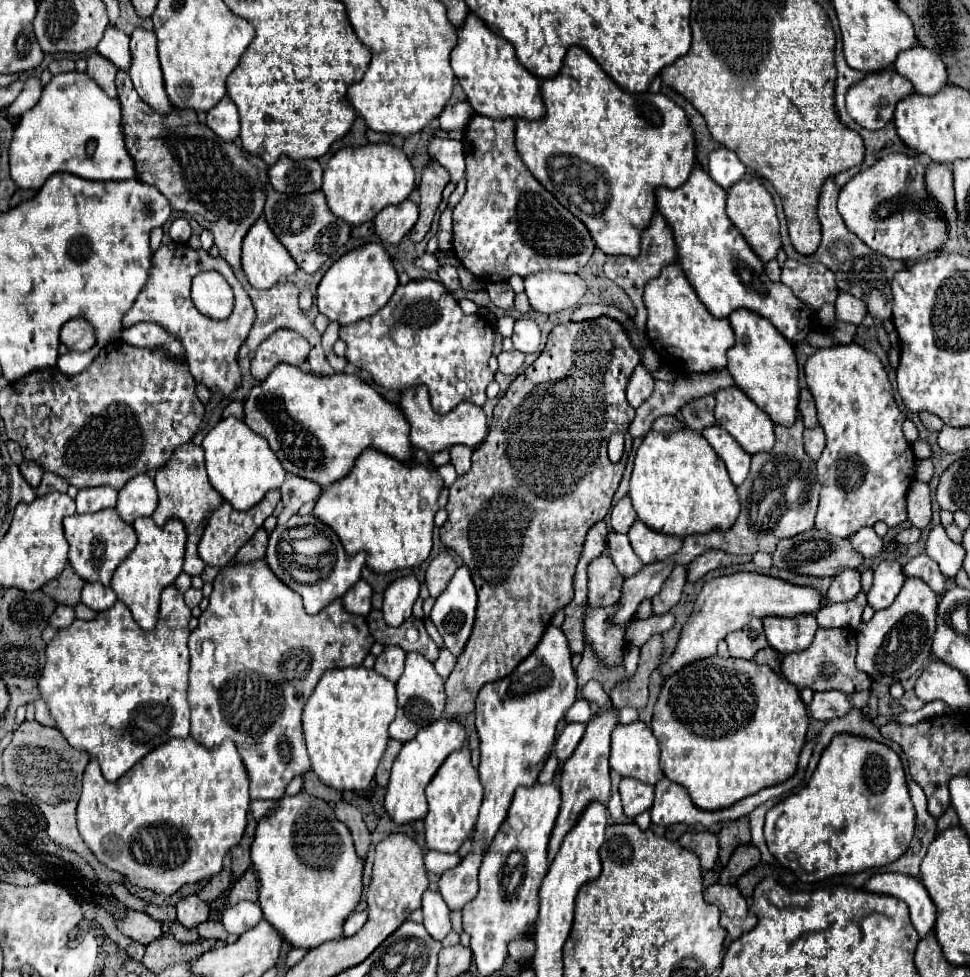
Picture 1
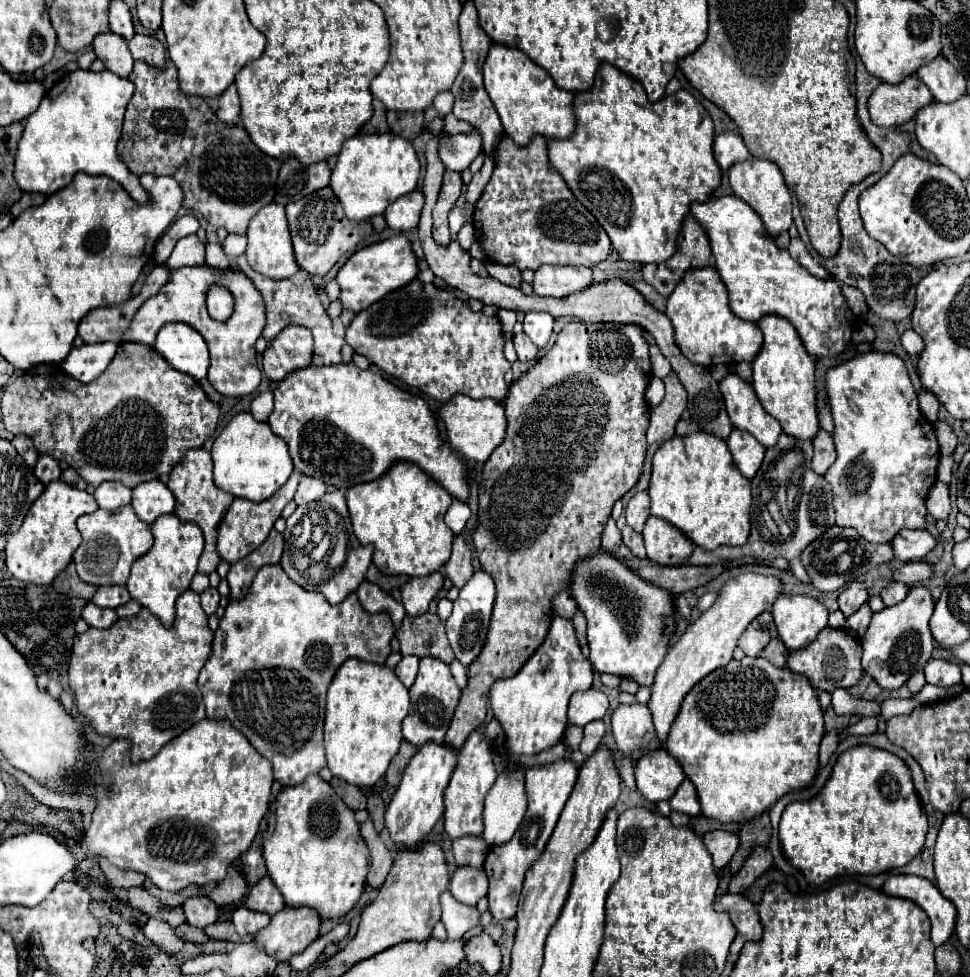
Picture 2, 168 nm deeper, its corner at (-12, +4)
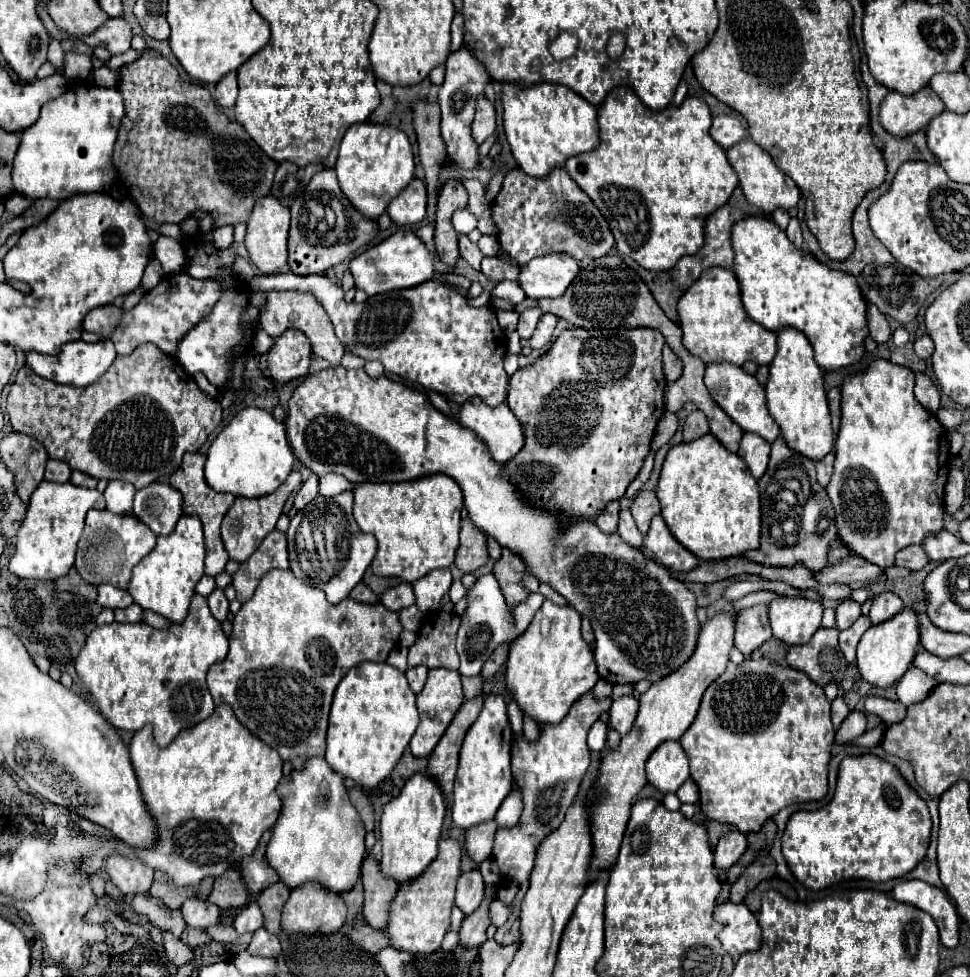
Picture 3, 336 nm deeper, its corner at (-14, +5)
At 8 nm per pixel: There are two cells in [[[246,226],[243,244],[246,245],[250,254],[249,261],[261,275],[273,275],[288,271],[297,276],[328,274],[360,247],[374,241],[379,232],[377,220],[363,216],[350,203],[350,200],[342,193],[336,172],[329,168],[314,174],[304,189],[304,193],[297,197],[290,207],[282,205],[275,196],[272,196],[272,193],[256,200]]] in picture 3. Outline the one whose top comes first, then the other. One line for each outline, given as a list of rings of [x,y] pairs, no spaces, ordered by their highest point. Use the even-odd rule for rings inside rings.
[[[325,168],[310,179],[304,193],[297,197],[291,210],[288,235],[288,267],[297,276],[325,275],[344,262],[360,247],[374,241],[379,232],[377,220],[363,216],[350,203],[339,186],[336,172]]]
[[[272,193],[256,200],[246,223],[244,242],[249,255],[249,261],[258,274],[273,275],[289,271],[288,267],[288,235],[291,224],[291,210],[277,200]]]

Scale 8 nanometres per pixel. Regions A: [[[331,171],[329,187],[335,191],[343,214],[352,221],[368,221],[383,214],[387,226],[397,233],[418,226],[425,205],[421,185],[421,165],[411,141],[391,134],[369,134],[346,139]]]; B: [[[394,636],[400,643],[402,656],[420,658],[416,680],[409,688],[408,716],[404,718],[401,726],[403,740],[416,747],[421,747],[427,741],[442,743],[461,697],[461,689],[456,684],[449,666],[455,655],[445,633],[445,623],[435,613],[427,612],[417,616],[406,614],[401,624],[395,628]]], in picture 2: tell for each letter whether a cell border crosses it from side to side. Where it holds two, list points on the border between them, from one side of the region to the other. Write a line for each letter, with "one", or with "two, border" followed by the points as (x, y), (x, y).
A: two, border (419, 189), (411, 190), (396, 198), (383, 211), (383, 214)
B: two, border (420, 658), (434, 656), (448, 664)

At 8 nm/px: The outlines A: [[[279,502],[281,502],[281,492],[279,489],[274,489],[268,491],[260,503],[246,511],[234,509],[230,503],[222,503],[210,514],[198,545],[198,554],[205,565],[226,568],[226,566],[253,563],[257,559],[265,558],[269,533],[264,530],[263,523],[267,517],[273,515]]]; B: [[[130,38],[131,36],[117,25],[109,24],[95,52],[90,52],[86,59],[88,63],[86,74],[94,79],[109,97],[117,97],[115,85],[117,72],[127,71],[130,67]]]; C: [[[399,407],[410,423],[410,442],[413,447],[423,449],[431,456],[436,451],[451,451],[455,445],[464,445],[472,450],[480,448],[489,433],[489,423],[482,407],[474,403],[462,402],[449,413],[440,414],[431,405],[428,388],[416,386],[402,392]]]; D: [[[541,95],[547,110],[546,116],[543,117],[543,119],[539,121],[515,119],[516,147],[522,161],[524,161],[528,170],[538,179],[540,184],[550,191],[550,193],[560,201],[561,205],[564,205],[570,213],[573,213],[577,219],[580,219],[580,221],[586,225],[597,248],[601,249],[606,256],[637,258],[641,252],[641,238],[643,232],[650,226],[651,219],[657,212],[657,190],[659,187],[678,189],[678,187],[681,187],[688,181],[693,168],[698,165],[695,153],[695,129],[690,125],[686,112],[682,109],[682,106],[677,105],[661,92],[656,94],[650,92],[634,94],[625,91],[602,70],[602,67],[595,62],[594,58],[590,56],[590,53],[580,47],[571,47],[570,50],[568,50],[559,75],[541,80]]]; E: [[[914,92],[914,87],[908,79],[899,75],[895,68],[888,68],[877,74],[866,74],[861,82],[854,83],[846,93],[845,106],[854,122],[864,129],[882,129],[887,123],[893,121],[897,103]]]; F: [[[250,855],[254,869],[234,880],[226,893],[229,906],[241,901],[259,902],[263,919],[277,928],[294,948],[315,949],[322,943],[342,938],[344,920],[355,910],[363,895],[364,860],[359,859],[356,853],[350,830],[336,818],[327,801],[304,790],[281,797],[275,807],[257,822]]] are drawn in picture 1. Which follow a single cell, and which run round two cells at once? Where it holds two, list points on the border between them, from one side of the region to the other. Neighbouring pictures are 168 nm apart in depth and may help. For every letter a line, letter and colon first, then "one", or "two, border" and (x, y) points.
A: two, border (262, 528), (235, 553), (229, 565)
B: two, border (95, 52), (97, 51), (105, 56), (119, 69)
C: one
D: one
E: one
F: two, border (253, 869), (258, 880), (258, 901)

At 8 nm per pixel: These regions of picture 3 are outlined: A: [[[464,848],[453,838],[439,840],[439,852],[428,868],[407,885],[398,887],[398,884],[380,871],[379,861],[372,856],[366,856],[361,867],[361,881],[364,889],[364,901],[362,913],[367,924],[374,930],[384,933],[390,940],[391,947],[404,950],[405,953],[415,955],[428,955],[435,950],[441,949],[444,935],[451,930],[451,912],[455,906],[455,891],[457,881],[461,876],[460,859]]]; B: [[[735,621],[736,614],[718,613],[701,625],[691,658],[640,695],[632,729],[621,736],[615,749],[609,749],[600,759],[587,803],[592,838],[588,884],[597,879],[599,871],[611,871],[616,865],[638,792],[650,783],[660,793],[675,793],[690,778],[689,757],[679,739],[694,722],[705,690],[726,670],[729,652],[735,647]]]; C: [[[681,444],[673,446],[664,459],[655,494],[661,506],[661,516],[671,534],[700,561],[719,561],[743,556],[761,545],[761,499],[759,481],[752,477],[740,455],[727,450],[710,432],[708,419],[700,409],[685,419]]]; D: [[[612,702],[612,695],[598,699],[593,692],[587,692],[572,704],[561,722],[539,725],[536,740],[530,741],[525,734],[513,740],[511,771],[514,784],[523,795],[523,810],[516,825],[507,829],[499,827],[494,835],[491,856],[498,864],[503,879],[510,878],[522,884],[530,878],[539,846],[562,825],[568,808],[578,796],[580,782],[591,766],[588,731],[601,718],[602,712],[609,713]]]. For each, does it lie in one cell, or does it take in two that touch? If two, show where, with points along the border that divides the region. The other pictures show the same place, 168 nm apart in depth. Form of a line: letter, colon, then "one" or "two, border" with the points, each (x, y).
A: two, border (399, 887), (388, 907), (388, 921), (384, 933)
B: two, border (678, 741), (675, 739), (664, 741), (647, 758), (644, 769), (648, 782)
C: two, border (710, 434), (707, 433), (691, 441), (683, 442)
D: one

